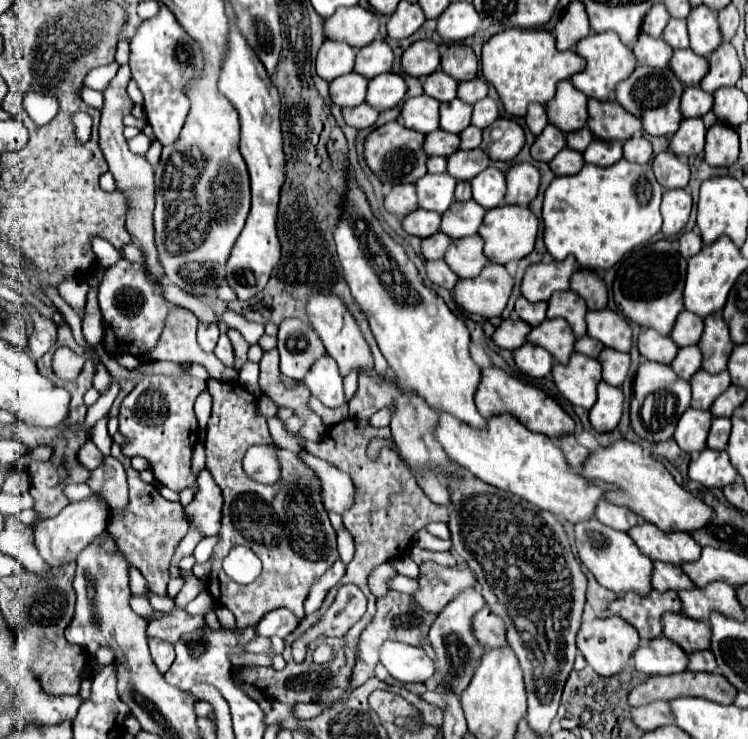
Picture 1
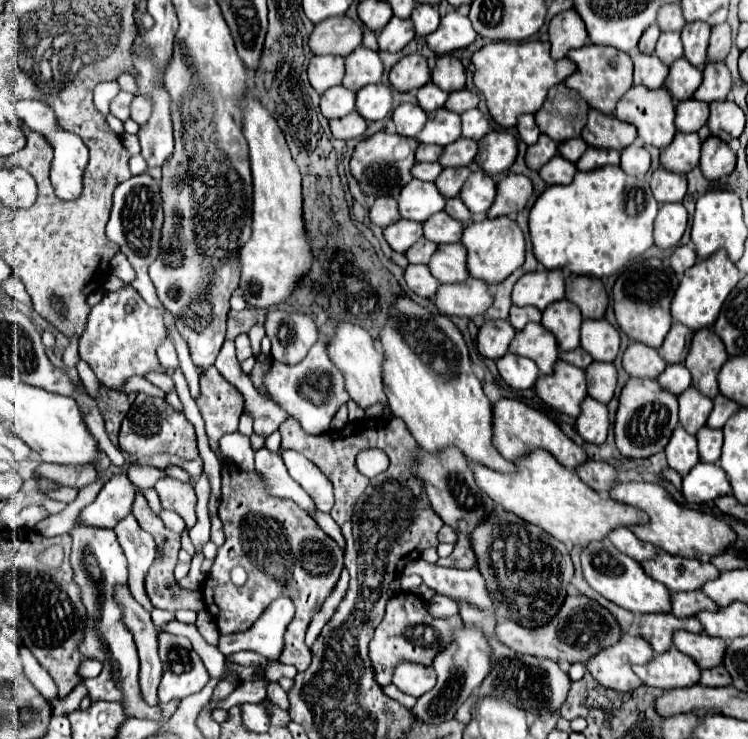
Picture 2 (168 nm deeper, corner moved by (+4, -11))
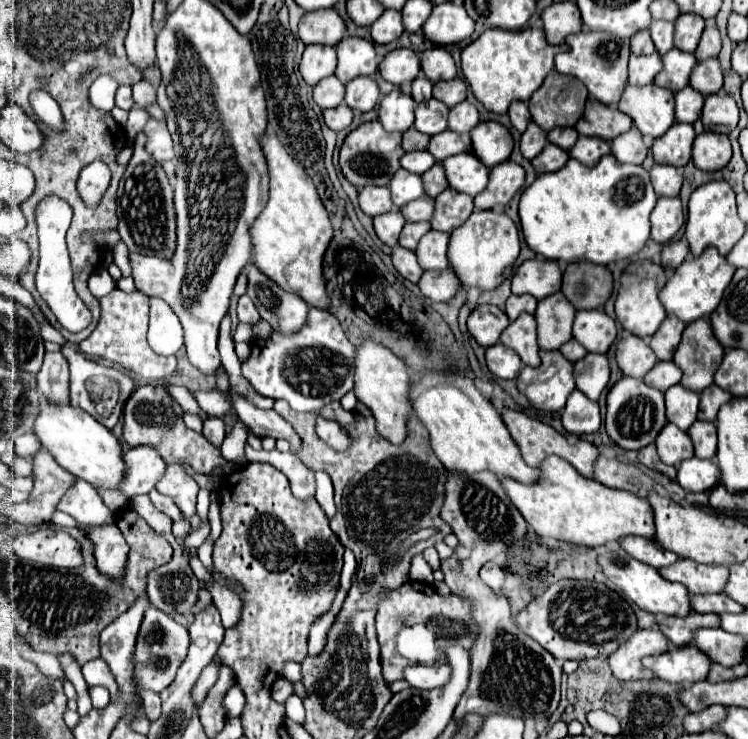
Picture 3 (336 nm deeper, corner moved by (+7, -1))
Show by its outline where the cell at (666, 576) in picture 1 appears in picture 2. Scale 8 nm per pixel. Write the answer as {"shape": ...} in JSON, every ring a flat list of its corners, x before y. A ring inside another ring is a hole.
{"shape":[[702,591,672,593,670,603,672,603,672,613,676,617,692,617,698,611,716,611,718,609,718,605,712,599,708,599]]}

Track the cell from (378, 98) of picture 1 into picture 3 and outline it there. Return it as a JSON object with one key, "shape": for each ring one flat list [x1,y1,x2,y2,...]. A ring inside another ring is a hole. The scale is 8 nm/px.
{"shape":[[357,77,345,85,345,103,355,111,371,111,377,105,379,87,371,77]]}

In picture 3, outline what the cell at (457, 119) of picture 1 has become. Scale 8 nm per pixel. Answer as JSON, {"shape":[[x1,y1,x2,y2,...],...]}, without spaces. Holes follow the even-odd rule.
{"shape":[[437,99,423,101,415,109,413,127,419,129,421,133,437,135,447,129,447,115,449,115,449,107,443,105,441,101,437,101]]}

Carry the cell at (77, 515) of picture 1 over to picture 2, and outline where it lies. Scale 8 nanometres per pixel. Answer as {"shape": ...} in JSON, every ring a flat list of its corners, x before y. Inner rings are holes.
{"shape":[[114,475,98,493,98,497,86,505,76,523,78,525,88,525,88,527,102,527,102,529,112,529,120,519,124,519,134,503,138,487,130,483,128,475]]}

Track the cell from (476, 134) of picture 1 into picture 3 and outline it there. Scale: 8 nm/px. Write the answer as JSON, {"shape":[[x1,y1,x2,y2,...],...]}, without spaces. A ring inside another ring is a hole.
{"shape":[[447,129,447,131,431,137,427,151,429,151,437,161,443,161,443,159,449,157,449,155,457,155,457,153,467,151,467,143,465,143,465,137,461,137,459,133]]}

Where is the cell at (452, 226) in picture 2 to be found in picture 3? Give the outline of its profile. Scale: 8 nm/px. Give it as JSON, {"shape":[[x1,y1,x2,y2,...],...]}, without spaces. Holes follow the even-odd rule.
{"shape":[[425,195,419,201,411,201,411,205,405,205,401,211,403,211,405,221,411,221,411,223,413,221,431,221,433,205,435,205,435,201]]}

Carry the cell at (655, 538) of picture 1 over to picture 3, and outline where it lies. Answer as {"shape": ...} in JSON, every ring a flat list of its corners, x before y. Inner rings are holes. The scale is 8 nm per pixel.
{"shape":[[679,559,677,563,659,569,659,573,673,583,681,583,691,595,723,593,729,577,725,565,699,565,691,559]]}

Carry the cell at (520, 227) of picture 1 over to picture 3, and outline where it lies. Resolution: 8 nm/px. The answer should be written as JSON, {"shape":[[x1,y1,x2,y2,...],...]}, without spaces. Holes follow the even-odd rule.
{"shape":[[473,211,471,217,455,231,451,231,449,235,449,251,447,251,447,259,451,269,455,269,455,273,459,273,459,281,463,281,463,287,479,287,481,291,493,291,499,287,499,283,503,283,503,279,509,275,515,259,519,257,519,235,517,235,517,227,515,223,501,211]]}

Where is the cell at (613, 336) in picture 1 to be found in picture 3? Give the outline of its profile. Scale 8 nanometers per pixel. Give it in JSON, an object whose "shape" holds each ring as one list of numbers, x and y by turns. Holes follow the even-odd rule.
{"shape":[[601,309,597,311,577,311,573,323,573,337,593,353,607,353,615,341,617,327,615,321]]}

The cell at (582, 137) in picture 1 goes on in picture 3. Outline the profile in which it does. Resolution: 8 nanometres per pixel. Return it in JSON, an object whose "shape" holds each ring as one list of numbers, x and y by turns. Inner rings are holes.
{"shape":[[555,127,547,133,547,139,553,143,553,145,559,145,561,149,569,151,571,145,575,145,579,133,573,129,573,127]]}

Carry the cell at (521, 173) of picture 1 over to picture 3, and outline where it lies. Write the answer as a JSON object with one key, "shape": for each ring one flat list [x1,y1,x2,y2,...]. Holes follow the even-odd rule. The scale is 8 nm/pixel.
{"shape":[[505,161,491,169,491,177,487,189,473,199,475,209,497,209,507,205,513,195,523,187,525,171,521,165,513,161]]}

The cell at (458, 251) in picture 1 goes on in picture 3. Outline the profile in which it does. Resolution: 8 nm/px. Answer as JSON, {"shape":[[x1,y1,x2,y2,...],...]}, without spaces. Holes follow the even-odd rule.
{"shape":[[429,231,417,245,417,261,423,269,449,269,447,261,449,235,441,231]]}

